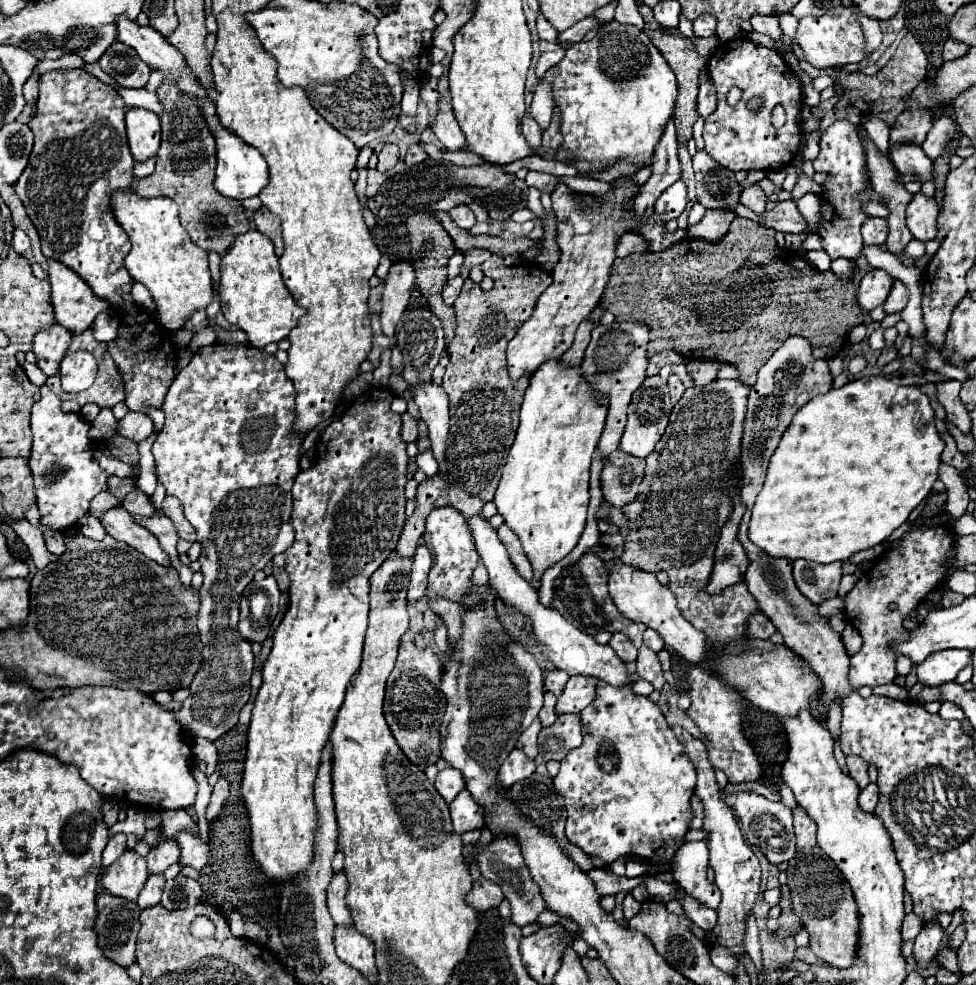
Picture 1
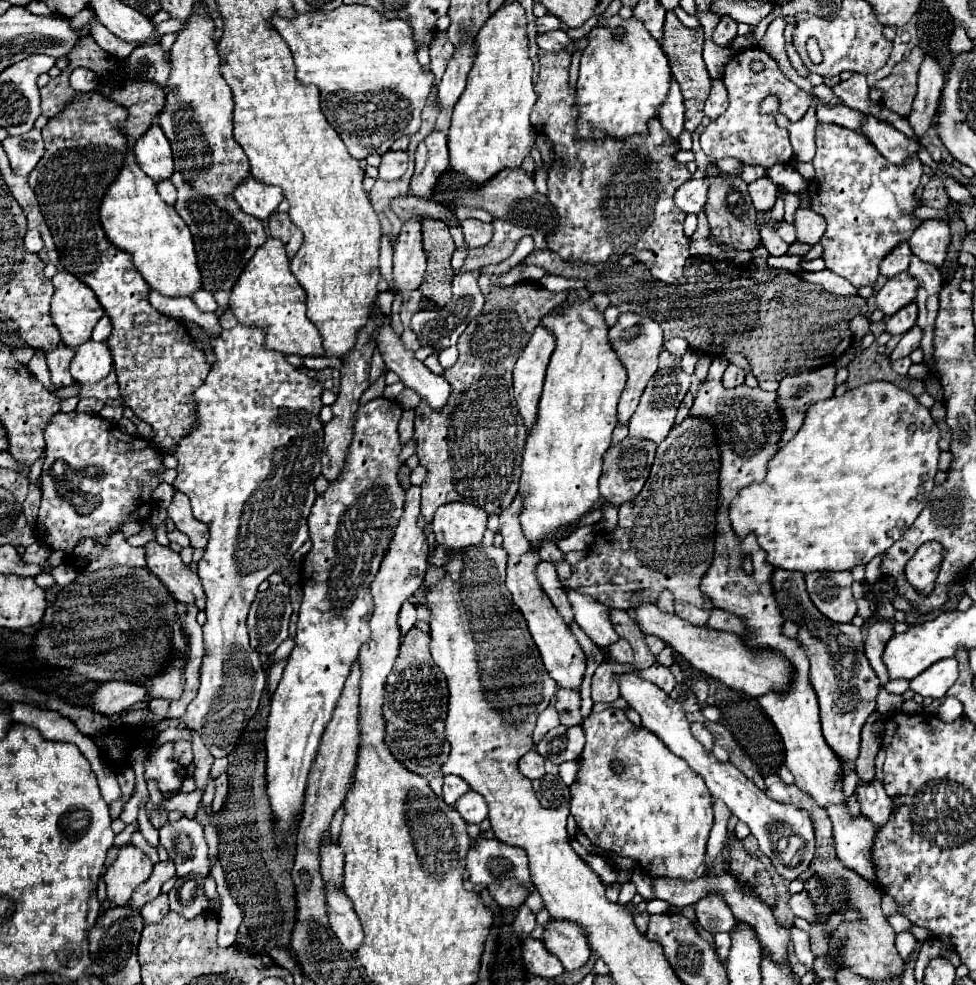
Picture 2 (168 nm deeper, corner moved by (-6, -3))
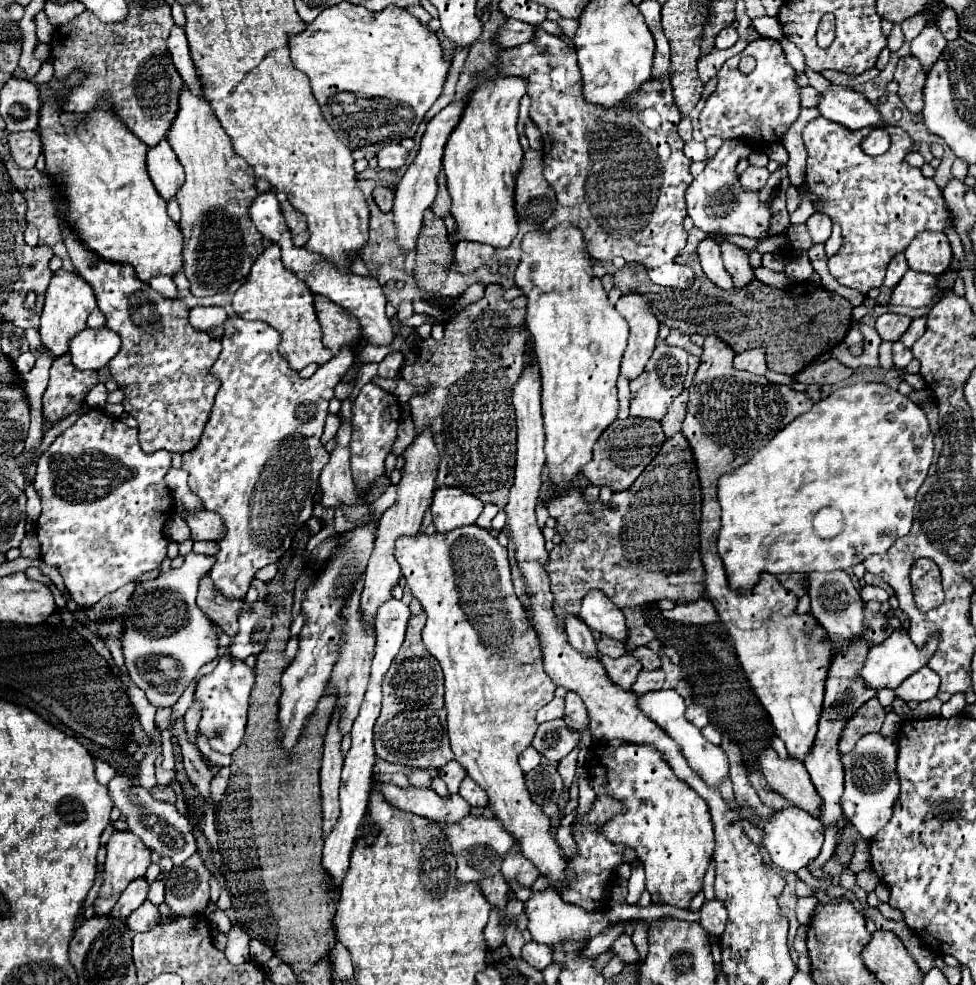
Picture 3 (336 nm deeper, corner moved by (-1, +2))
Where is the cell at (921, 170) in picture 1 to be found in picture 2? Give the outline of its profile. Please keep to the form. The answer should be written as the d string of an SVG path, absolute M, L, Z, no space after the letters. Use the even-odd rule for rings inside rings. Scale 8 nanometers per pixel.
M865 115L865 121L861 123L861 133L869 137L877 151L891 163L901 163L905 161L905 157L915 155L919 149L917 141L907 139L891 123L879 121L873 115Z

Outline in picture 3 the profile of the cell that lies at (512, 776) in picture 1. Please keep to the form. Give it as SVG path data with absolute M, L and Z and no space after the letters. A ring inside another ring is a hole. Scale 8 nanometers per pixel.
M526 748L526 750L520 754L520 766L522 766L524 772L534 770L538 764L540 764L540 754L538 754L534 748Z

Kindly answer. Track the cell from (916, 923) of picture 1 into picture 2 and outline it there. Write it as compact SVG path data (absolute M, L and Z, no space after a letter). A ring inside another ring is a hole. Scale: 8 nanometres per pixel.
M895 913L895 915L889 915L887 917L887 921L889 921L889 925L895 929L895 933L901 933L901 931L909 931L911 929L911 921L905 921L905 917L903 915L899 915L899 913Z

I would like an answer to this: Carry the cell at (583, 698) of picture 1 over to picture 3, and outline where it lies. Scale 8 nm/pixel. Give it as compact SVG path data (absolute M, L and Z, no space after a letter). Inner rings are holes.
M626 654L626 656L620 656L620 658L600 656L600 662L602 662L602 666L606 668L608 678L610 678L616 686L620 686L620 688L624 688L624 690L630 690L630 688L632 688L632 684L634 684L634 680L636 680L638 672L642 670L642 664L640 664L636 658L628 656L628 654Z

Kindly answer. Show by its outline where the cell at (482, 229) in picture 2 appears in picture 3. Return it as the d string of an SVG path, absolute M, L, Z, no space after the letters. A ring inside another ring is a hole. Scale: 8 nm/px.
M460 240L460 242L454 246L454 260L458 262L458 266L460 266L462 272L472 272L472 270L476 270L478 266L486 264L486 262L490 260L492 252L494 252L492 246Z

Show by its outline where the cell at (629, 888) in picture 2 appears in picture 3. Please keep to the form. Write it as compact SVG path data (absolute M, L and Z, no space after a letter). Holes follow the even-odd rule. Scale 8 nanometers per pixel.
M544 890L540 894L532 894L526 904L524 910L528 914L528 930L532 934L532 940L538 944L546 944L546 946L560 946L560 944L584 944L588 940L592 940L596 934L600 934L606 926L608 926L608 910L600 908L596 912L588 912L580 906L568 904L564 902L558 892L554 890Z

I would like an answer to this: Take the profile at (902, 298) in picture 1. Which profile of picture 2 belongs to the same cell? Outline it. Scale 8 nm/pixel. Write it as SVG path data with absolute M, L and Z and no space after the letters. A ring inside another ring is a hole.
M907 305L905 309L899 309L897 315L891 315L885 321L885 331L889 335L903 335L917 323L917 305Z

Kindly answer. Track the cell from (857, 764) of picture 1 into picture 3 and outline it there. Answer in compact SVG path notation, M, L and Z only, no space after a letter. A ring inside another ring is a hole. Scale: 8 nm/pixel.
M878 698L868 700L846 724L842 738L840 738L840 752L848 754L852 752L852 748L856 746L856 740L860 740L860 736L872 734L872 732L880 732L880 726L884 722L884 708L880 706Z

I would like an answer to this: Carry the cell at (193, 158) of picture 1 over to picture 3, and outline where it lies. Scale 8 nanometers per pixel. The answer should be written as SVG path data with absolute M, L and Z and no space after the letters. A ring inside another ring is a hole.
M186 84L180 88L178 112L176 112L176 118L172 120L166 140L172 146L178 162L184 166L184 174L186 174L186 180L180 192L176 194L182 210L180 228L184 234L184 274L192 284L190 292L194 296L198 298L214 296L218 292L224 292L232 282L238 282L240 278L244 278L250 272L258 254L264 250L262 236L252 224L252 220L248 218L248 204L256 196L256 190L254 190L256 176L252 168L234 152L230 136L224 132L220 120L212 112L204 94L194 96Z

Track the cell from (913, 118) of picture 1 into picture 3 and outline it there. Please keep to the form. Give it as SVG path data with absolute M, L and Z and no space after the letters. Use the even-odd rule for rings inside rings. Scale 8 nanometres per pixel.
M926 26L910 42L910 52L920 60L922 68L928 72L928 68L932 68L932 64L938 60L944 46L946 46L946 40L944 40L942 32L936 26Z

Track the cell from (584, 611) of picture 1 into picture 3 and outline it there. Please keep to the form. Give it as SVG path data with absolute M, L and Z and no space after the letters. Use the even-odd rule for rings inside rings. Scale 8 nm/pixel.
M638 646L634 650L630 650L630 654L642 662L642 668L644 670L654 670L654 668L660 668L660 656L654 654L648 646Z

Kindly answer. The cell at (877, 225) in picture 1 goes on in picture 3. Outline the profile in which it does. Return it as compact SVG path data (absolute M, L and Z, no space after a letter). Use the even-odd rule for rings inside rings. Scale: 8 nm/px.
M896 254L890 264L888 264L888 270L886 270L886 278L884 278L884 286L888 288L894 288L898 284L898 280L904 276L904 272L908 270L908 262L904 258L904 254Z

